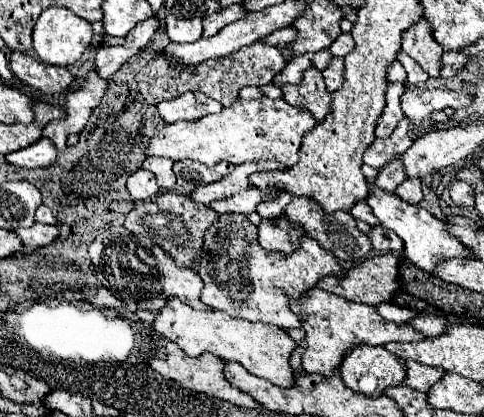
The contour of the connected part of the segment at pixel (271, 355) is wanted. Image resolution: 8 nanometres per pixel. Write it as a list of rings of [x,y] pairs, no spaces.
[[[171,297],[167,299],[165,307],[155,313],[153,329],[165,339],[177,343],[189,357],[199,357],[203,351],[209,351],[221,359],[239,361],[249,373],[255,373],[257,377],[263,377],[273,385],[293,385],[293,369],[289,365],[289,357],[295,349],[295,341],[289,337],[287,331],[275,325],[233,319],[227,313],[219,311],[197,311],[181,303],[181,299]]]

